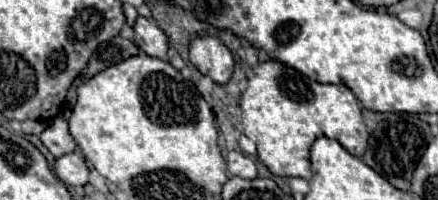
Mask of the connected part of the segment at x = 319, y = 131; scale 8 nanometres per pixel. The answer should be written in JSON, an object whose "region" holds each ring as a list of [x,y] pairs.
{"region":[[[266,61],[254,69],[240,99],[242,133],[258,147],[260,161],[270,173],[280,177],[310,179],[310,147],[318,137],[338,141],[350,155],[362,159],[368,147],[368,131],[360,115],[360,105],[346,85],[322,85],[298,71]]]}

